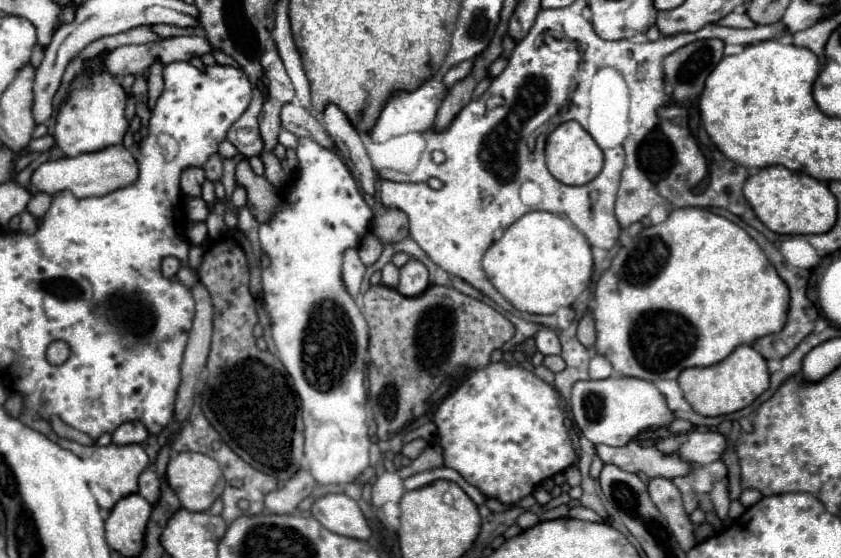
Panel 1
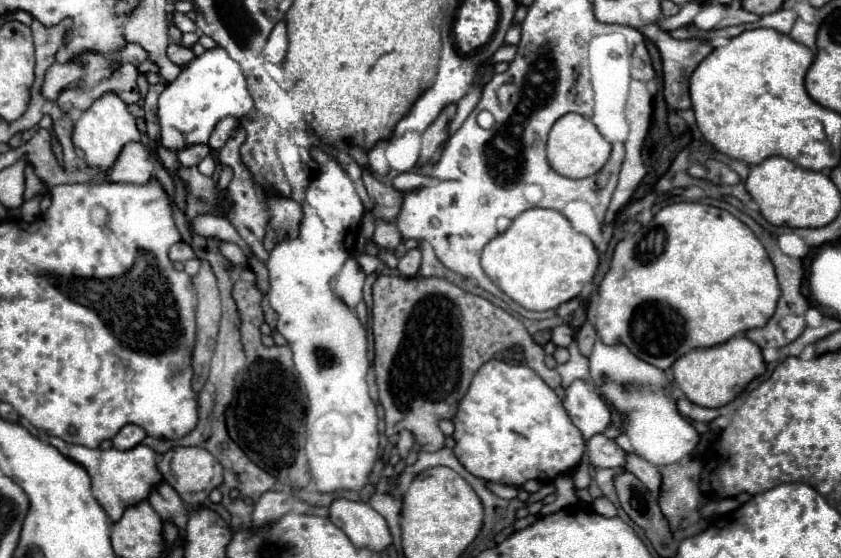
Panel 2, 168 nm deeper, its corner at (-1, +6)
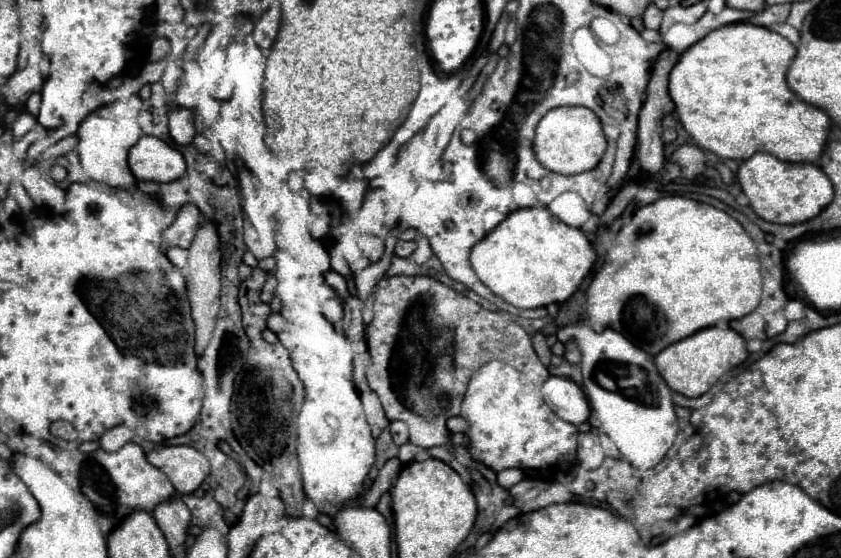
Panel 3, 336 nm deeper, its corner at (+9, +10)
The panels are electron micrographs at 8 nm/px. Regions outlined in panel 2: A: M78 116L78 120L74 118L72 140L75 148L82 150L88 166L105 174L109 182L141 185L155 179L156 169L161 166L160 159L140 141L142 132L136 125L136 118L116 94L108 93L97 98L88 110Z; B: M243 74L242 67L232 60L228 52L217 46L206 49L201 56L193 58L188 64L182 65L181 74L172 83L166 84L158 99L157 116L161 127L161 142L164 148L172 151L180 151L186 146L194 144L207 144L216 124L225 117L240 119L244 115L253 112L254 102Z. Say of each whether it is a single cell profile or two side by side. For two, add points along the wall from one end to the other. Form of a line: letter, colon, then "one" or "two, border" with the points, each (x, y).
A: two, border (139, 141), (129, 142), (116, 156), (111, 168), (104, 173)
B: one

